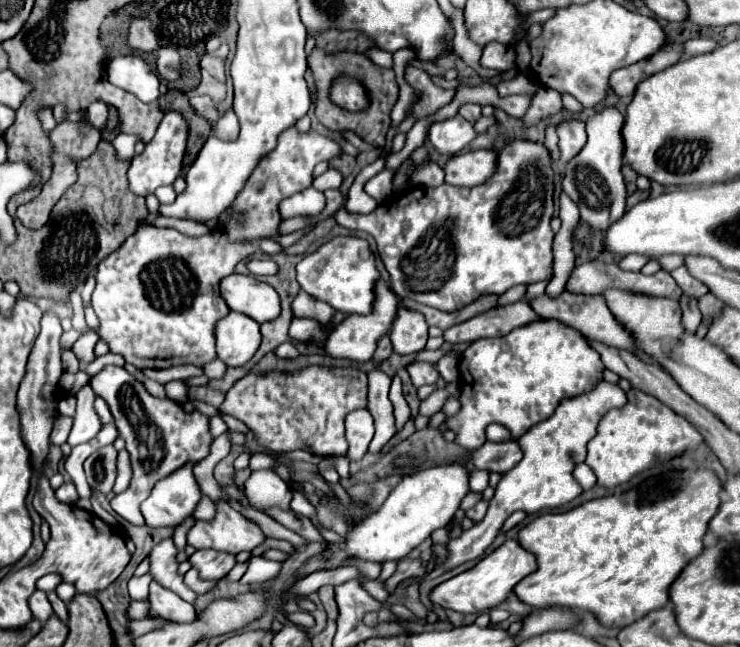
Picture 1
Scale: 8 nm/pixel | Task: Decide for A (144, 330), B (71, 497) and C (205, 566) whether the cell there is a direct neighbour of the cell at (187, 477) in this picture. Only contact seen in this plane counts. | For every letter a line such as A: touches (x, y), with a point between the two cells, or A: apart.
A: apart
B: apart
C: apart

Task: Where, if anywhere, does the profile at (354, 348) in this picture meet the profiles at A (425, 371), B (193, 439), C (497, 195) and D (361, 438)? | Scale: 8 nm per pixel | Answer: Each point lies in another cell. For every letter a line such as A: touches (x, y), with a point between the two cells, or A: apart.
A: apart
B: apart
C: touches (395, 292)
D: apart

